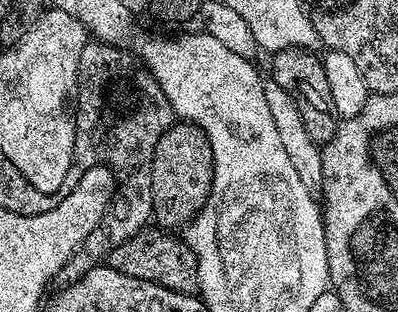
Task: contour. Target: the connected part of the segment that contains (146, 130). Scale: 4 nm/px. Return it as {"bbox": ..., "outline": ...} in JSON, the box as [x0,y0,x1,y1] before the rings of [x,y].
{"bbox":[59,43,175,282],"outline":[[[104,43],[83,47],[77,68],[75,86],[75,151],[76,164],[81,167],[108,165],[113,171],[115,192],[105,218],[94,227],[91,235],[67,259],[59,274],[62,282],[77,281],[83,274],[96,269],[119,243],[131,239],[146,228],[153,217],[151,195],[151,163],[155,143],[175,123],[175,114],[163,87],[149,74],[136,56],[125,54],[124,48]]]}

